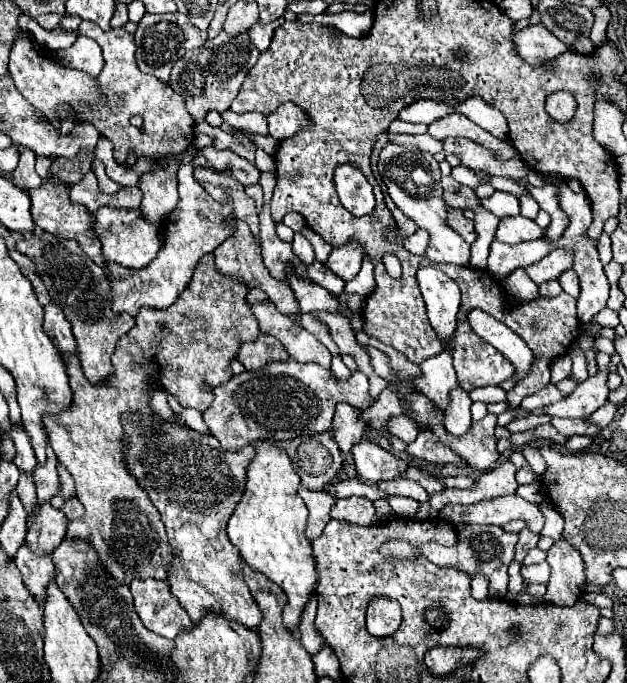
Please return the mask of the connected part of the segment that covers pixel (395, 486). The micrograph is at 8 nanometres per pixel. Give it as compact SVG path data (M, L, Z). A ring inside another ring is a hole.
M398 478L398 480L390 480L390 482L382 482L382 484L376 484L378 488L382 488L384 492L390 492L390 494L398 494L398 496L410 496L414 500L418 500L420 504L422 502L428 502L428 492L418 484L418 482L412 482L408 478Z

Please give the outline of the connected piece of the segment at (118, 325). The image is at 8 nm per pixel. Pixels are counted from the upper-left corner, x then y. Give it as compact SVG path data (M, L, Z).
M34 232L32 236L22 238L18 250L34 260L38 276L48 288L52 302L62 308L66 320L72 324L84 376L94 386L102 384L102 380L108 380L114 372L110 356L116 348L118 338L134 326L134 318L130 318L128 314L116 314L112 310L112 288L106 272L98 268L82 252L82 248L74 244L74 240L58 240L58 236L50 236L46 232Z

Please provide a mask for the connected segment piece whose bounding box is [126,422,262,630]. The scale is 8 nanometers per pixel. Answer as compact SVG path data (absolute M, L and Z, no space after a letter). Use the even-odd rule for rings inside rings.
M166 422L164 434L126 432L126 466L148 492L168 532L174 560L170 566L170 590L198 624L208 612L234 620L248 630L258 630L262 612L254 602L242 574L242 558L228 542L226 524L240 502L246 484L246 468L254 458L256 444L228 452L214 436Z

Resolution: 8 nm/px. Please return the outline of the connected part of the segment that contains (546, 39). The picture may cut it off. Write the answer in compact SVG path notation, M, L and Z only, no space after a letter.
M532 24L526 30L514 32L514 46L516 46L518 54L528 64L534 64L534 66L542 66L568 50L566 44L562 44L542 24Z

